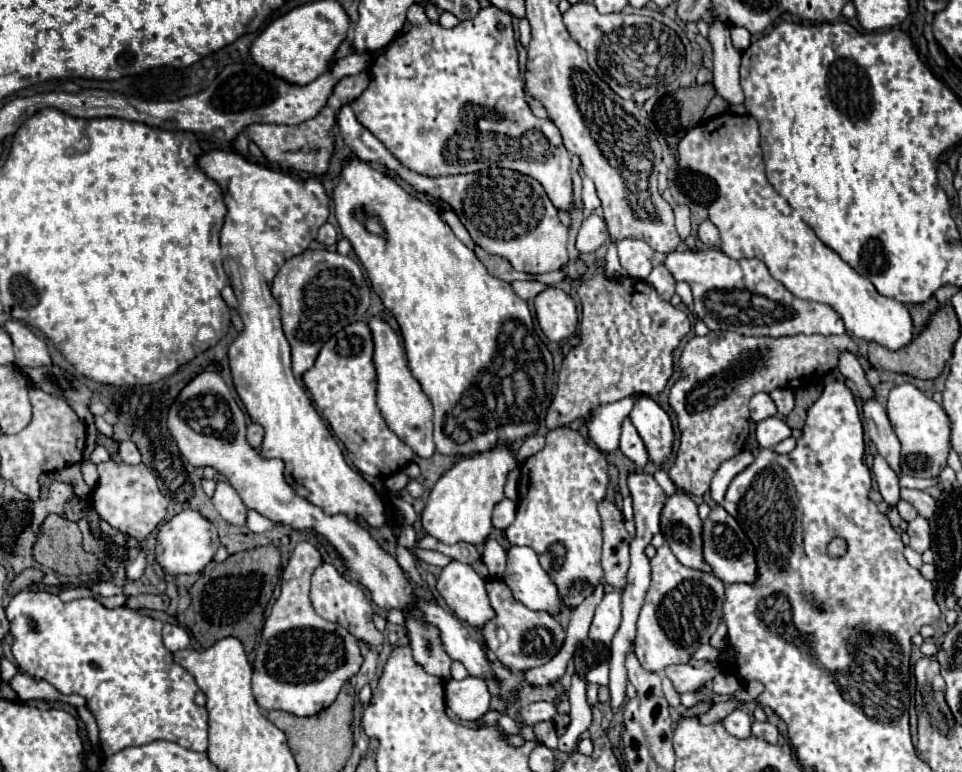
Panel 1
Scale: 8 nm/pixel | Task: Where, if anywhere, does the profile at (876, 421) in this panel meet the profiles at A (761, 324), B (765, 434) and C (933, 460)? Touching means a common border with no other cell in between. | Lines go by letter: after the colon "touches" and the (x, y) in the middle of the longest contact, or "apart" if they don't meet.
A: apart
B: apart
C: touches (895, 435)

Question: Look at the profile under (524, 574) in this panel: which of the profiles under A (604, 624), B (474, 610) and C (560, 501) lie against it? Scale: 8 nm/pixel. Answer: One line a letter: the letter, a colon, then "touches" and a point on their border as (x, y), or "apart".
A: apart
B: apart
C: touches (544, 570)

